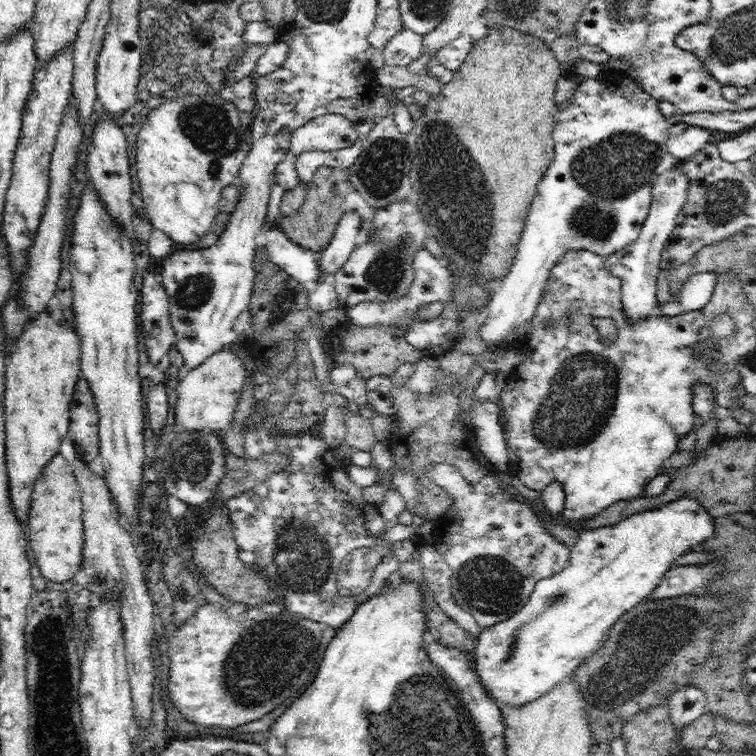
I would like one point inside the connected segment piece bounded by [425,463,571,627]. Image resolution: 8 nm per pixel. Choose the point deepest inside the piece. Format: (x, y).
(497, 549)

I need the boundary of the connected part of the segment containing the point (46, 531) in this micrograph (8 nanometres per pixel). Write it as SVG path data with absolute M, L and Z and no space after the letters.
M62 455L52 457L36 479L29 516L28 548L33 550L40 572L48 580L65 583L83 562L83 503L73 467Z

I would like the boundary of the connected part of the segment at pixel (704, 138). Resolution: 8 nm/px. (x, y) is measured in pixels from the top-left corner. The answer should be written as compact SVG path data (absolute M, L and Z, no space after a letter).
M676 123L668 130L666 140L668 152L677 160L696 154L710 140L711 129Z

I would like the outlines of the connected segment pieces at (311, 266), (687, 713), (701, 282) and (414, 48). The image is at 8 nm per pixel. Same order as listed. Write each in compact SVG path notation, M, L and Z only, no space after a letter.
M275 225L264 234L268 239L265 248L270 261L282 268L300 284L320 282L322 271L320 271L318 252L291 242L286 234Z
M692 684L681 686L675 693L671 693L666 704L670 707L669 718L674 724L679 743L682 740L682 728L706 713L707 702L704 691Z
M719 273L690 275L679 293L678 299L672 300L664 306L657 306L656 312L663 316L678 316L679 314L700 310L710 302L716 287Z
M402 28L384 46L383 57L388 66L406 66L414 60L418 60L423 51L423 35Z

